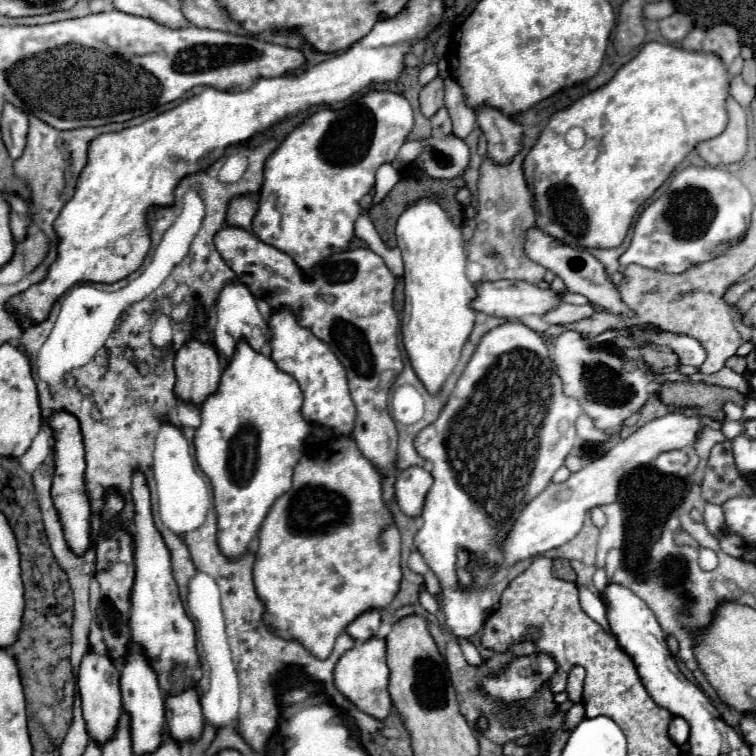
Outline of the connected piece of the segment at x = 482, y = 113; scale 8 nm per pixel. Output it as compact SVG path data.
M483 104L475 108L477 124L483 130L489 144L489 158L493 162L509 162L517 148L521 148L519 140L523 134L523 126L509 120L501 110Z

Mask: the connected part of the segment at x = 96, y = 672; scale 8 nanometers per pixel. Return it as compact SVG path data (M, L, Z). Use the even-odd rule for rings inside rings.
M87 652L81 668L79 668L79 694L81 694L81 702L83 702L83 718L87 724L87 734L91 740L95 740L99 746L103 746L105 742L109 742L113 738L113 732L117 730L117 720L123 712L121 706L121 690L119 690L119 668L117 664L107 656L99 656L95 652Z

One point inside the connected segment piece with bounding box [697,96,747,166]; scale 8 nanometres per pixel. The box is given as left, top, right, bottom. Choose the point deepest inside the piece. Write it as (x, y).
(730, 146)

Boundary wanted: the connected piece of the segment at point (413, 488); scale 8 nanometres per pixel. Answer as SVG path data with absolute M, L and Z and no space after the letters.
M413 466L399 474L395 480L395 500L405 516L419 516L425 504L425 496L433 484L433 476L425 468Z

